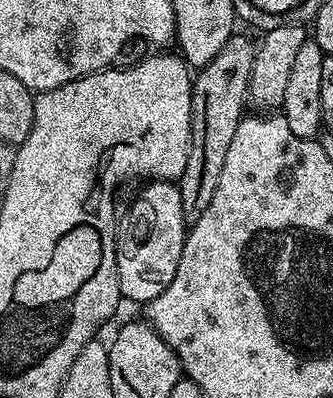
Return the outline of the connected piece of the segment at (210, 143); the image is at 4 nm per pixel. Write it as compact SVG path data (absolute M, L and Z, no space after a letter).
M240 32L232 33L229 40L225 40L225 48L209 60L198 71L197 78L203 82L211 82L211 94L219 98L219 106L191 107L191 124L197 131L193 138L193 146L197 151L197 162L199 158L199 175L195 182L183 180L178 183L182 194L183 213L188 219L199 218L201 212L209 206L210 200L217 188L217 180L221 176L221 164L225 164L225 155L229 153L229 143L237 132L237 124L242 122L245 114L239 109L248 105L247 88L249 86L249 72L253 72L253 56L255 55L256 43L250 42Z

